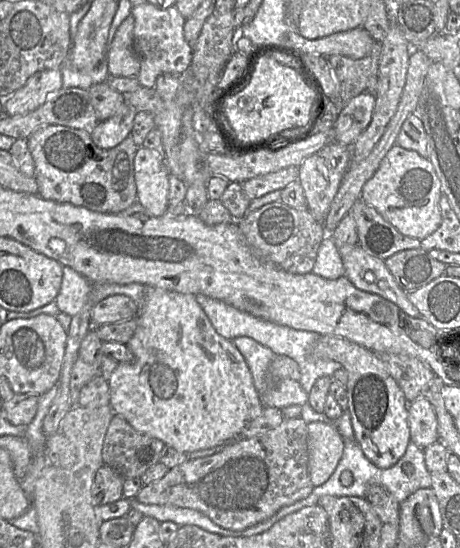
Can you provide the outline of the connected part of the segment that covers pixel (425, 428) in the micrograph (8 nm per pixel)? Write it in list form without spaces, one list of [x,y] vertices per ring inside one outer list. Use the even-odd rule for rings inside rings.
[[[420,395],[408,404],[408,423],[411,442],[425,449],[439,441],[438,420],[427,395]]]

